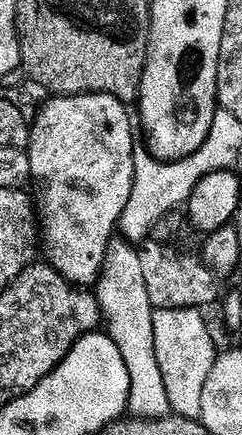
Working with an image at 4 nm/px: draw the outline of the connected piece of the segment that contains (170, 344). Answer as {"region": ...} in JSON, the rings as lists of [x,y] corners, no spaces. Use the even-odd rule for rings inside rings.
{"region":[[[188,307],[155,309],[154,343],[156,360],[164,376],[164,388],[168,391],[170,409],[175,415],[201,419],[204,384],[208,384],[208,372],[212,372],[216,349],[214,338],[206,327],[206,318],[201,309]]]}

